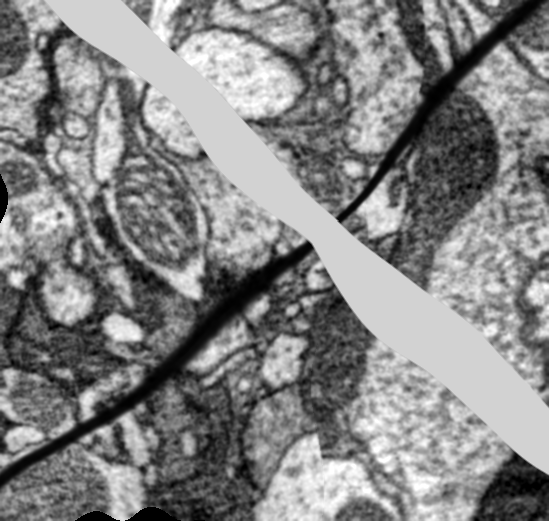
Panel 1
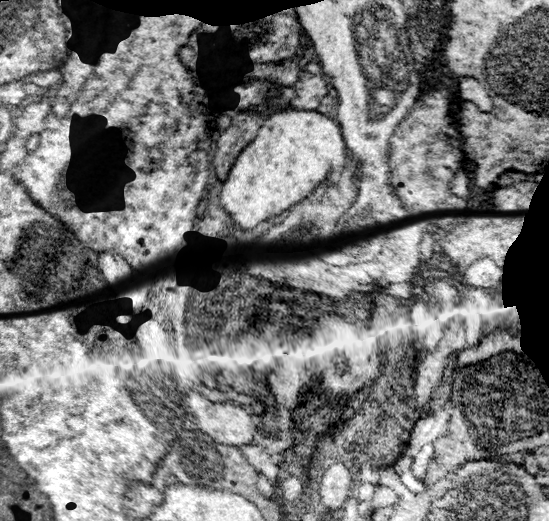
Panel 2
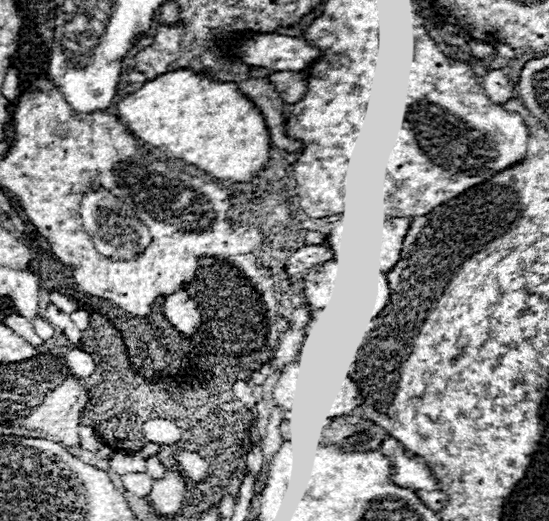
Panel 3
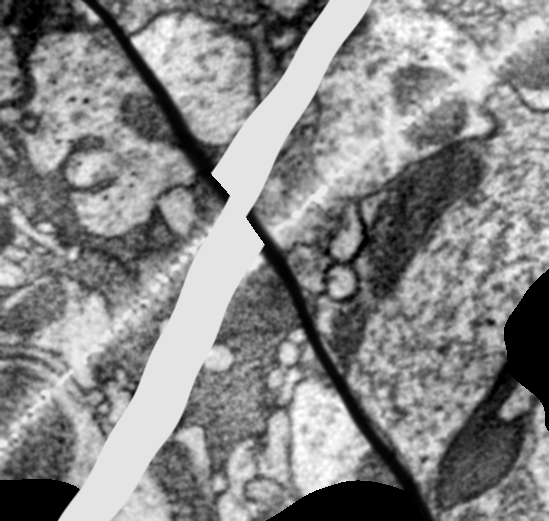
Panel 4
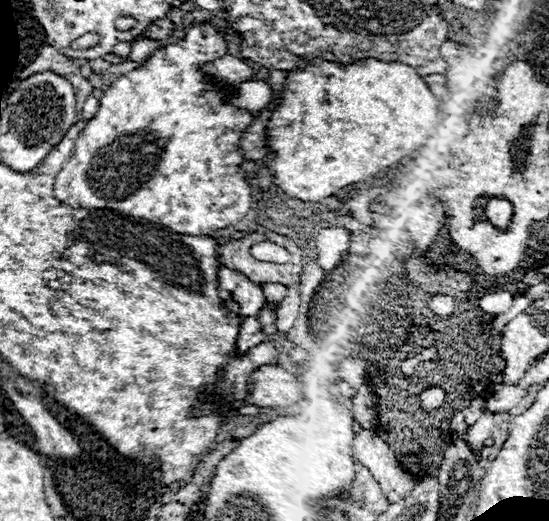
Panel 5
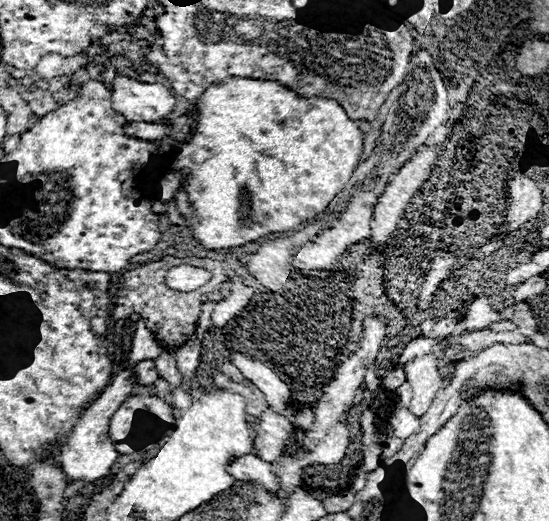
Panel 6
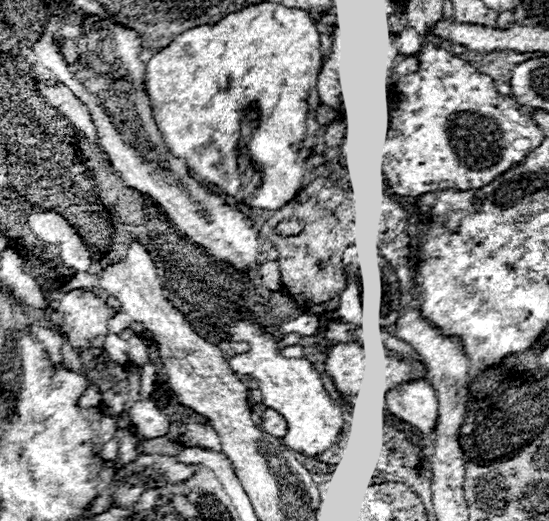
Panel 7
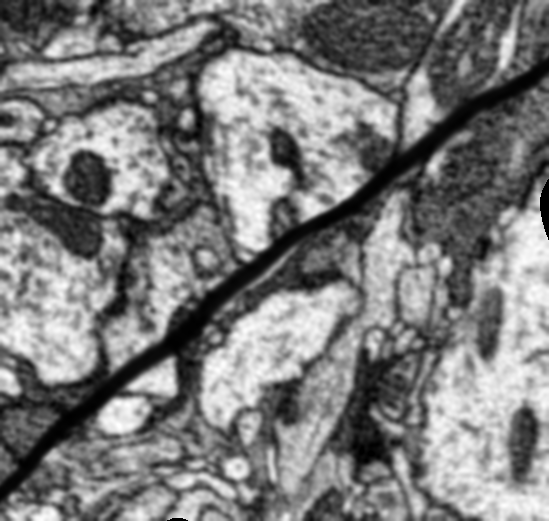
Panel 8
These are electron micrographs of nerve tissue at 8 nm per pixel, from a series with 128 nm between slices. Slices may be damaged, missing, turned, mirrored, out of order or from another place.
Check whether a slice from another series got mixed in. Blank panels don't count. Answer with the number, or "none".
none

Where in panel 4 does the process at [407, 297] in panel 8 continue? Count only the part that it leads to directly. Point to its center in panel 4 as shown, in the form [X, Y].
[58, 316]

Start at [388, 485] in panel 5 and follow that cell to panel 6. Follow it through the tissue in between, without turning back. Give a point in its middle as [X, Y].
[251, 469]

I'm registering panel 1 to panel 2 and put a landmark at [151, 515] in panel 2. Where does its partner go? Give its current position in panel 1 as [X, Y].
[382, 485]

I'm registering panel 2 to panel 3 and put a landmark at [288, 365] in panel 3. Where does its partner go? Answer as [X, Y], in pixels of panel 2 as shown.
[196, 383]

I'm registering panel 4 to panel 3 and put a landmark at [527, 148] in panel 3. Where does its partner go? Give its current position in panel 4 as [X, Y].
[483, 106]

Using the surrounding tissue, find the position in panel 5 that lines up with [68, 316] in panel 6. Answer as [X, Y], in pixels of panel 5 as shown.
[155, 282]

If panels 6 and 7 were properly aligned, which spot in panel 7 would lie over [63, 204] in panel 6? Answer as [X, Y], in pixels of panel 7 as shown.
[441, 130]

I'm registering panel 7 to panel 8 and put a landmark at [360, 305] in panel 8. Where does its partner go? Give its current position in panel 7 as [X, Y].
[151, 305]

